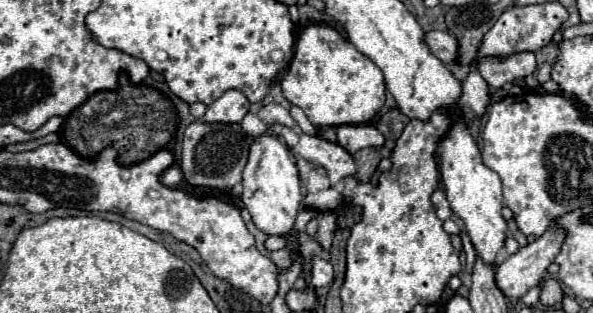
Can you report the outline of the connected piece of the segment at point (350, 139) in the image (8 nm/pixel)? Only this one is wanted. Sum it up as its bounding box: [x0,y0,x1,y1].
[338,125,384,155]

